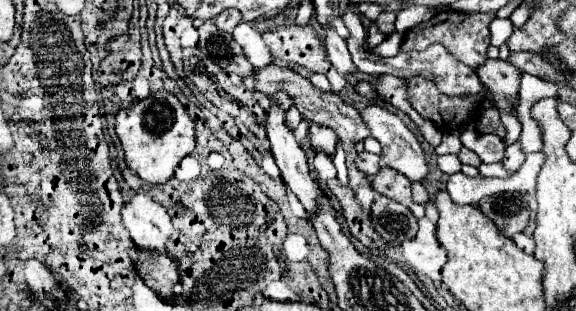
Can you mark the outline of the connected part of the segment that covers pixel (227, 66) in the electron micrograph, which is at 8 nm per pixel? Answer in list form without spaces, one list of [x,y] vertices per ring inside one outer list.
[[[214,18],[204,20],[198,26],[198,46],[204,56],[208,56],[212,62],[216,62],[224,72],[234,72],[238,76],[252,76],[254,66],[246,60],[242,48],[238,42],[232,38],[232,34],[224,34]]]

